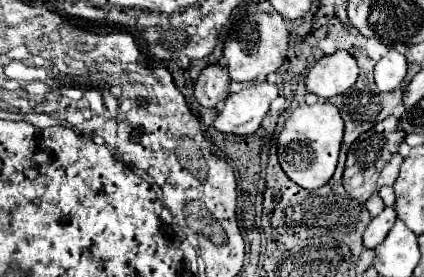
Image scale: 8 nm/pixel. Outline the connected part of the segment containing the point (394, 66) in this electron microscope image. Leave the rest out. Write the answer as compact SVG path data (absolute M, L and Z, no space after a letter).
M390 50L374 68L374 82L380 92L390 92L402 86L406 78L408 62L406 56L398 50Z

